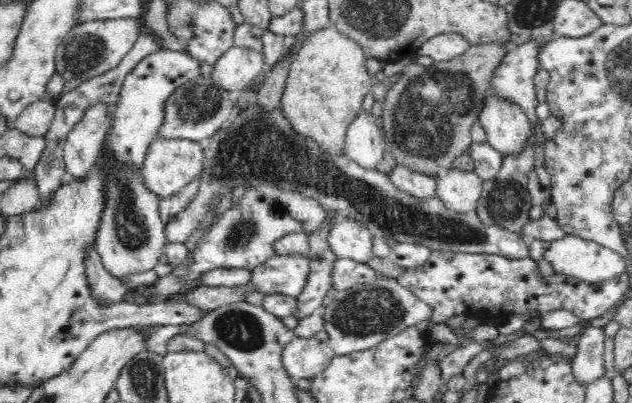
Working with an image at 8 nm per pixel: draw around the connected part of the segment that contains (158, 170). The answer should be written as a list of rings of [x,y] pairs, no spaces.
[[[159,138],[155,140],[143,162],[142,183],[160,199],[177,194],[203,170],[203,143],[184,138]]]

